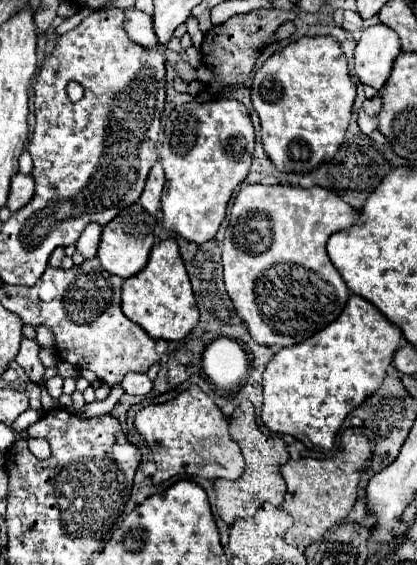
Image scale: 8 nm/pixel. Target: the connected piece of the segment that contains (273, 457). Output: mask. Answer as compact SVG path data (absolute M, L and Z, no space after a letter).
M243 400L239 408L233 412L229 420L229 434L239 444L243 458L245 458L245 474L237 480L215 480L215 494L217 494L217 514L219 518L231 526L237 518L253 518L255 512L261 508L261 504L271 502L273 506L283 504L285 496L285 480L279 474L279 468L289 460L287 446L283 438L273 438L269 434L263 434L255 422L255 410L249 400Z

